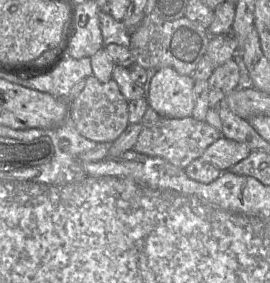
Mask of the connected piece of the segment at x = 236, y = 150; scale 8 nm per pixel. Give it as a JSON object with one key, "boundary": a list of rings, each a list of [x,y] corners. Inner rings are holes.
{"boundary":[[[221,137],[211,144],[200,158],[224,172],[248,157],[250,152],[246,145]]]}

